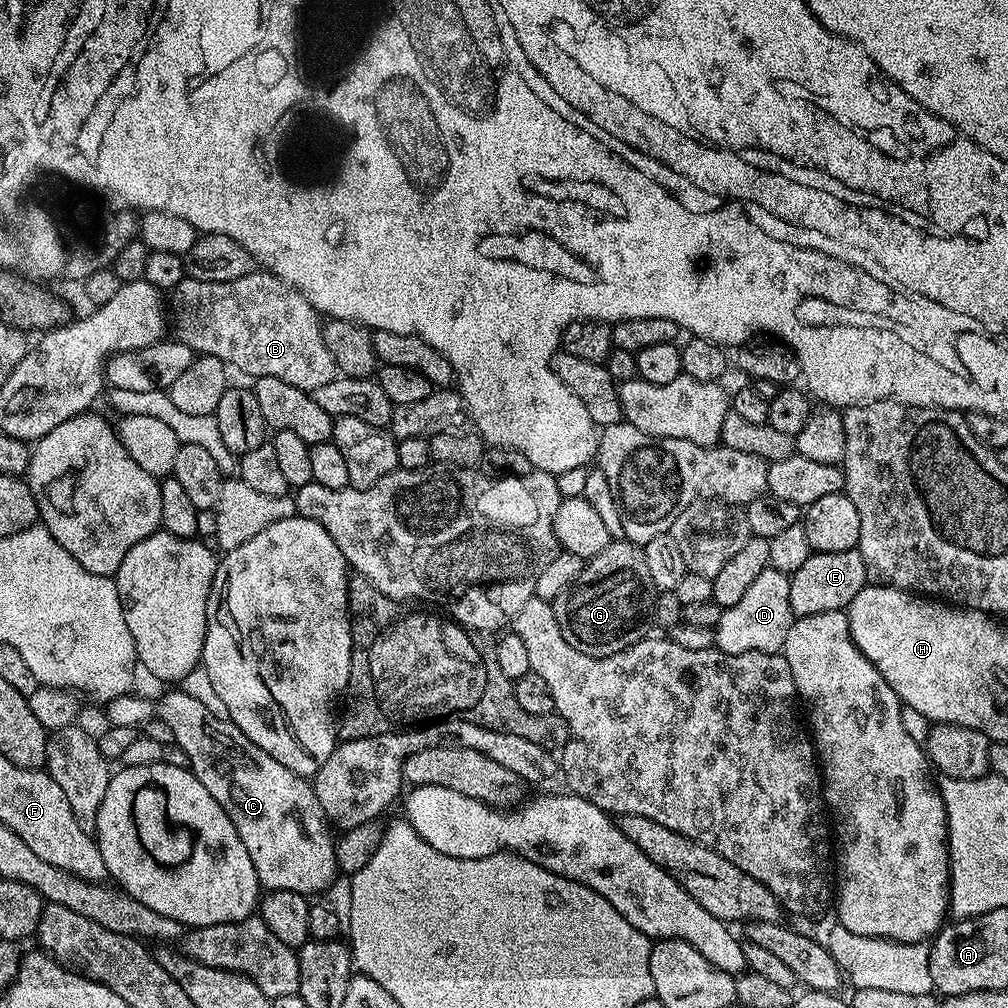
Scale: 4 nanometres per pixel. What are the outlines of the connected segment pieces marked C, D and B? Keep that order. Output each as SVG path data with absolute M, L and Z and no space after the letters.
M183 690L165 691L158 700L158 718L174 730L175 743L186 750L192 763L190 771L206 790L210 790L210 794L214 794L218 806L222 806L230 822L234 822L238 838L242 838L242 846L246 846L246 854L250 854L250 862L254 862L261 889L294 891L312 898L315 892L330 887L332 879L338 876L336 846L334 836L328 833L330 824L318 802L315 787L305 777L294 774L294 770L286 770L282 762L270 758L266 750L254 746L254 742L250 742L250 738L246 738L231 720L223 715L215 716L198 697Z
M769 566L746 589L738 606L730 606L721 611L720 621L714 629L715 647L731 656L747 652L780 652L786 642L786 634L790 634L793 619L789 573L779 572Z
M253 270L230 282L184 279L177 288L171 289L170 320L174 328L176 324L175 339L190 346L193 353L218 358L226 366L245 372L249 378L282 378L282 382L290 382L290 386L298 386L298 390L311 393L318 390L318 386L326 386L326 382L335 380L338 375L334 358L326 346L321 313L299 290L267 270Z

